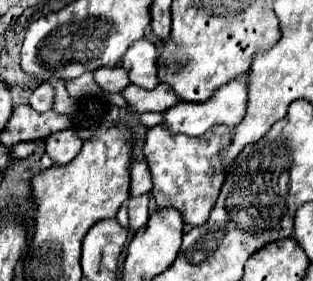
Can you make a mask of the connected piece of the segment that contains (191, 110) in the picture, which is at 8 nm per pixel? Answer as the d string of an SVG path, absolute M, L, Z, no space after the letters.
M232 80L216 90L216 94L208 102L178 102L166 112L162 112L162 126L174 134L188 134L188 136L202 136L214 124L226 124L234 128L246 112L246 102L248 102L248 90L246 90L246 80Z

